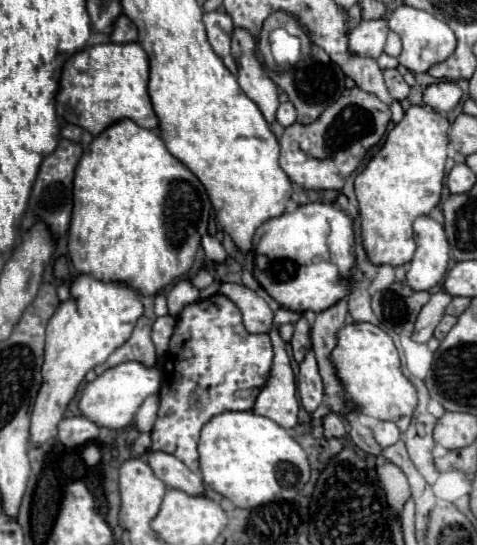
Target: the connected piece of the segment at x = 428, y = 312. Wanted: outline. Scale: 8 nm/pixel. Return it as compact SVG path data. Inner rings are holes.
M437 291L437 293L431 295L429 303L421 309L421 313L417 317L415 331L411 335L413 341L417 341L417 343L427 343L429 341L429 337L433 335L437 323L445 315L445 307L451 303L451 299L453 299L453 295L449 295L445 291Z

